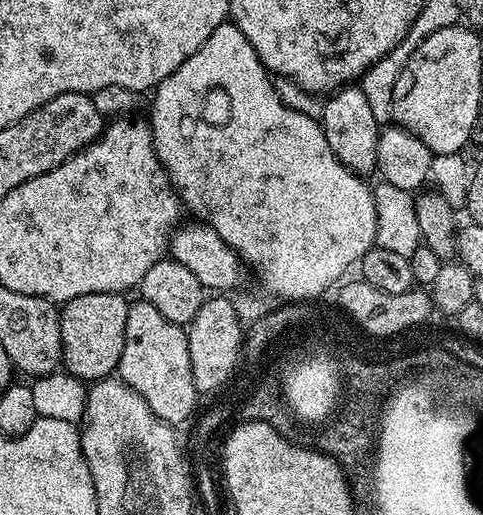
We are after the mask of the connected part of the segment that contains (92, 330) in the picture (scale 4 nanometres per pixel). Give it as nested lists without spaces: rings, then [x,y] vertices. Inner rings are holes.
[[[124,293],[88,294],[75,296],[60,307],[64,369],[86,384],[110,377],[123,356],[130,307],[125,298]]]

